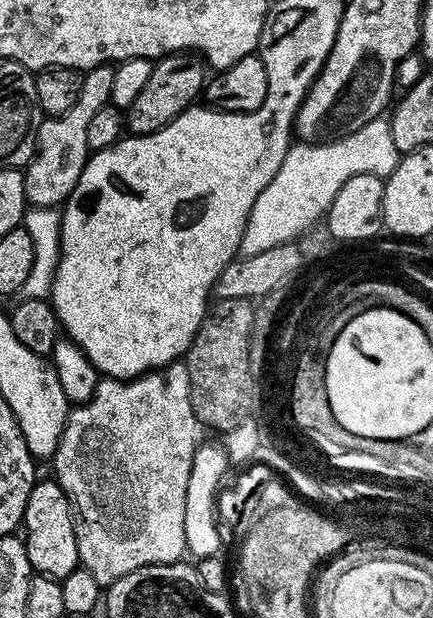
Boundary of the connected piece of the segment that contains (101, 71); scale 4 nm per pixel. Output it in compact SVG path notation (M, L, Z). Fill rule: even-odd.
M111 64L99 65L84 73L82 91L70 111L57 117L45 116L38 127L36 154L23 170L24 199L37 209L54 209L63 206L74 191L82 171L86 167L90 150L86 143L86 131L93 116L110 102L110 90L114 84L114 68Z

